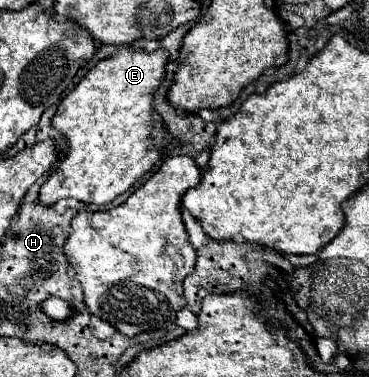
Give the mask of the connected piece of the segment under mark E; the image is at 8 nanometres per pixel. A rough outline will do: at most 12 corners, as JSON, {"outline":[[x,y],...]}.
{"outline":[[122,48],[60,102],[68,154],[40,188],[108,204],[170,142],[168,54]]}

